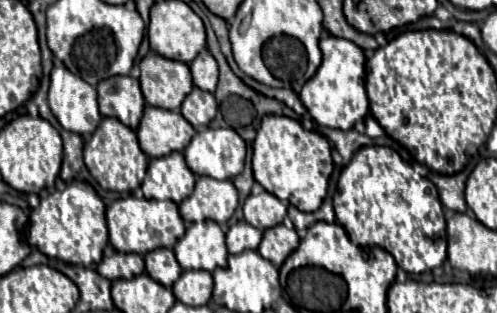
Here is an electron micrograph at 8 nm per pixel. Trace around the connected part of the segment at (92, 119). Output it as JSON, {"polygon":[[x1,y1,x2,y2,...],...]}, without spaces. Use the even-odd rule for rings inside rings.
{"polygon":[[54,61,54,69,50,75,50,93,48,93,48,105,58,119,58,123,72,133,78,135,90,135,96,131,98,123,102,121,102,115,98,111,98,97,96,89,88,85,84,79,78,79,78,75,66,71,66,67,58,61]]}

